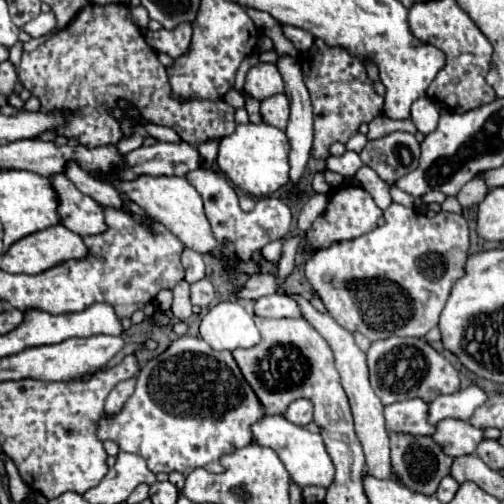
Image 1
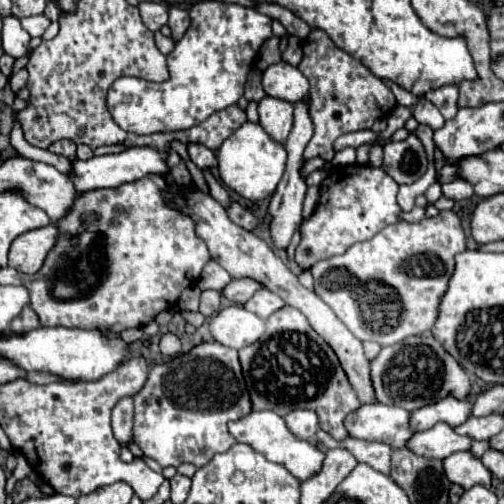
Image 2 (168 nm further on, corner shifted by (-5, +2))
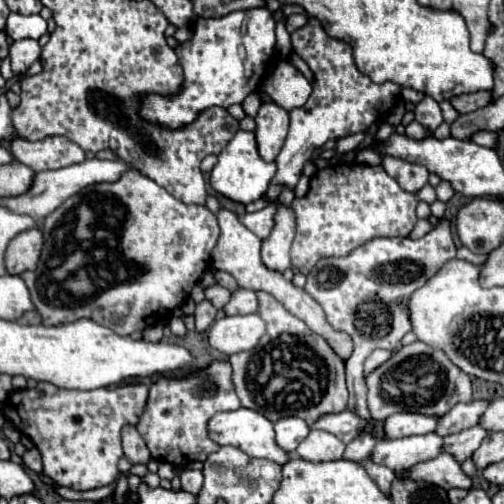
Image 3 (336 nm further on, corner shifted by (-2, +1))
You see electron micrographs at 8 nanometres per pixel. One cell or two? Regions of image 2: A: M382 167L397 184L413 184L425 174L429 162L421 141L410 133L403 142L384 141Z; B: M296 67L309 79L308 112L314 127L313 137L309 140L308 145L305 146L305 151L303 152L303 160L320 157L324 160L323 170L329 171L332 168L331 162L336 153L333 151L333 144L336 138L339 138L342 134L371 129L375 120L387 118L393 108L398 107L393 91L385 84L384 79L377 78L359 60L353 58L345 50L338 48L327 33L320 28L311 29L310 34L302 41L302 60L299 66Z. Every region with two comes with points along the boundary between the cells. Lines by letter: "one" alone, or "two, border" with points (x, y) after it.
A: one
B: one

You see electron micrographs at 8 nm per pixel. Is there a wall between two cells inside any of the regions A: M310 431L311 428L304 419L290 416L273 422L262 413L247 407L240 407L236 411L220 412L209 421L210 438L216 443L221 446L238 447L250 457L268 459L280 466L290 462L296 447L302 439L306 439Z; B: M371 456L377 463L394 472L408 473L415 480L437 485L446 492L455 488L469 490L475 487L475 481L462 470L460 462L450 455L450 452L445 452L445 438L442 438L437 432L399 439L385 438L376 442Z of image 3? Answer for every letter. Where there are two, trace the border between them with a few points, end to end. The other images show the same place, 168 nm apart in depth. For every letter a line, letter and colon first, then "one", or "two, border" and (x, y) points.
A: two, border (274, 422), (275, 440), (291, 455)
B: two, border (444, 452), (434, 458), (419, 462), (408, 472)

